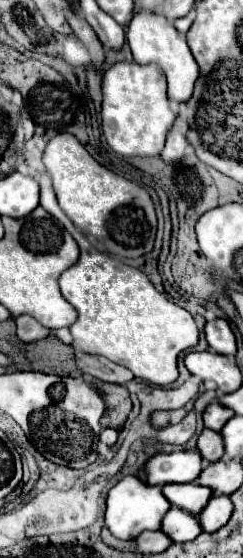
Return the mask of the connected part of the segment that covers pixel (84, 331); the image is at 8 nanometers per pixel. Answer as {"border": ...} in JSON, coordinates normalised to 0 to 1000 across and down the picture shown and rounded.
{"border":[[[202,310],[160,317],[160,332],[169,367],[267,403],[333,446],[325,468],[243,496],[259,532],[317,554],[317,575],[284,586],[300,622],[374,636],[424,636],[613,686],[704,690],[728,679],[728,636],[802,622],[819,611],[794,565],[663,529],[588,486],[399,450],[309,403],[276,403],[276,389],[235,367]]]}

